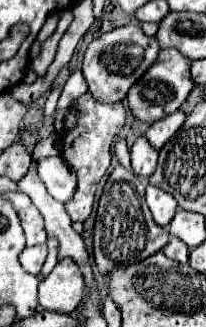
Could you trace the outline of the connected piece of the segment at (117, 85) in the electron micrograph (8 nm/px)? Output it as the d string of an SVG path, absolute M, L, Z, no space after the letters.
M121 26L111 32L105 32L87 46L85 60L83 60L83 76L89 86L89 92L93 94L95 100L101 104L111 104L111 102L121 102L127 96L127 90L131 84L135 84L149 66L157 60L159 54L159 44L155 38L145 36L139 26Z

